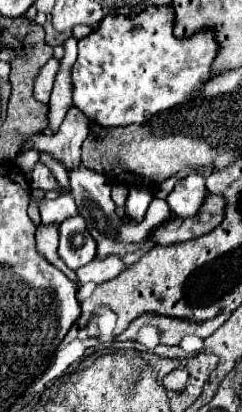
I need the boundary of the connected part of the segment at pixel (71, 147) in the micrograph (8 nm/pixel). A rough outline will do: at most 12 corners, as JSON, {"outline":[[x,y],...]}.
{"outline":[[70,107],[56,135],[22,141],[48,151],[66,169],[80,163],[90,121]]}

